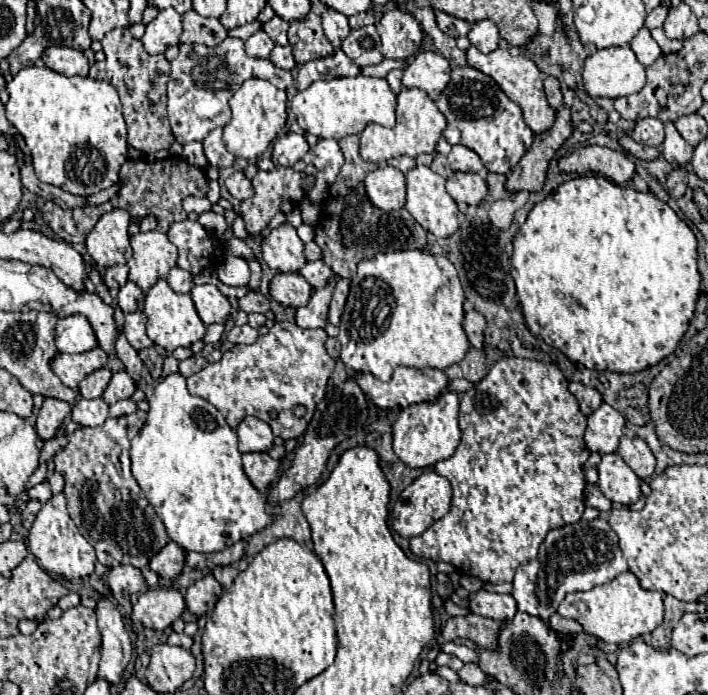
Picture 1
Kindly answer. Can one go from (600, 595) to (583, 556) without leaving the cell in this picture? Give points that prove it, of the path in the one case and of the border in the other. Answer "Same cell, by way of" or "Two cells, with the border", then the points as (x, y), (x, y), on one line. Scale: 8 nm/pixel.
Two cells, with the border (558, 613), (559, 606), (567, 594), (588, 592), (595, 588), (595, 586), (606, 584), (619, 574), (629, 571)

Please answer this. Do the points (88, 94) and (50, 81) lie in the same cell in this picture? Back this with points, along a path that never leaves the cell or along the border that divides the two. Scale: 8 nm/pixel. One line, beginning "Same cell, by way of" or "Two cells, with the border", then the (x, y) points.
Same cell, by way of (82, 94)

